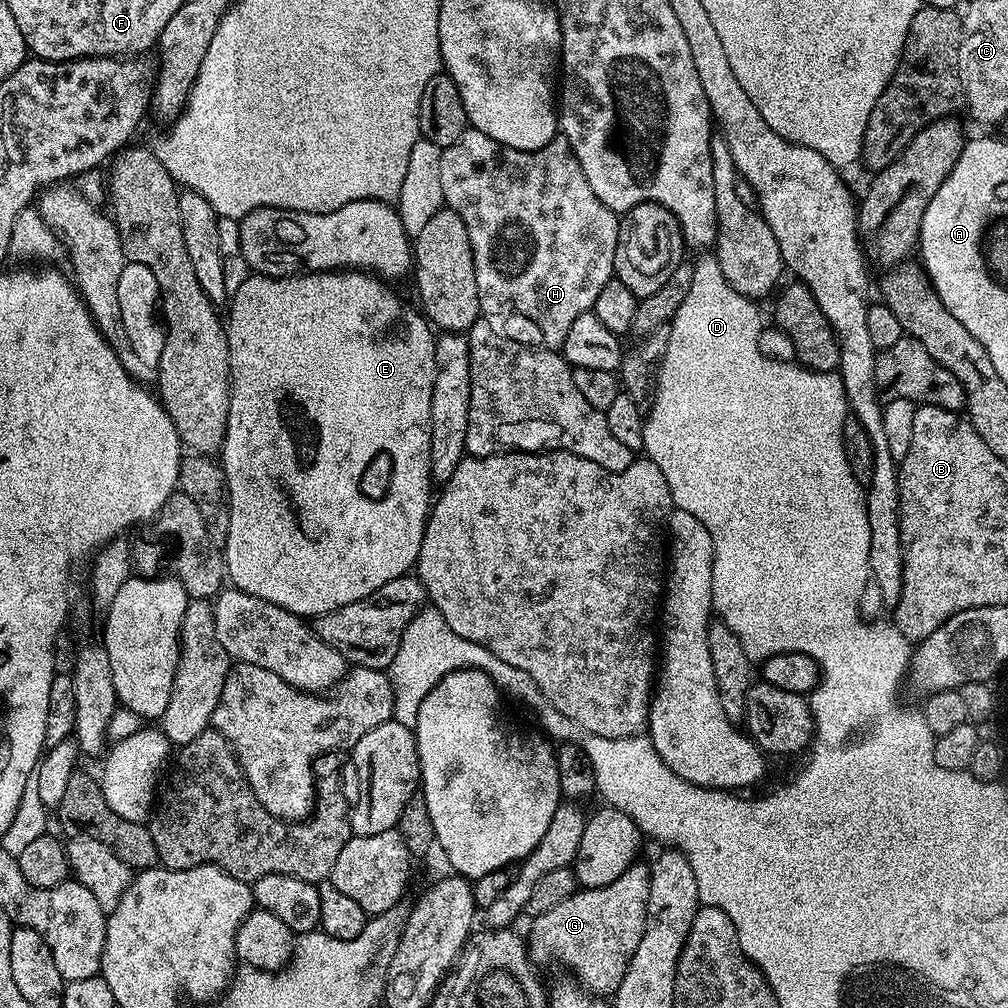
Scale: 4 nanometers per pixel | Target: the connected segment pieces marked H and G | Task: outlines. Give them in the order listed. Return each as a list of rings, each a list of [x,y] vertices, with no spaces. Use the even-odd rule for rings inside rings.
[[[470,126],[464,131],[462,138],[458,138],[458,142],[443,149],[441,180],[445,205],[460,215],[462,222],[466,222],[466,234],[470,234],[470,246],[474,254],[474,278],[478,282],[481,313],[497,318],[496,316],[504,316],[507,312],[517,312],[518,315],[525,316],[530,323],[540,327],[540,332],[544,335],[543,347],[549,350],[563,349],[570,325],[578,319],[578,314],[586,314],[592,310],[602,286],[606,286],[606,282],[614,278],[614,250],[618,246],[618,230],[620,229],[620,216],[610,211],[602,202],[598,202],[598,194],[590,190],[590,182],[586,182],[586,174],[582,174],[582,166],[576,155],[572,153],[572,147],[569,146],[568,141],[557,138],[551,140],[545,148],[523,152],[494,142],[494,138]]]
[[[647,863],[631,864],[626,874],[610,882],[610,886],[577,890],[572,896],[558,902],[553,909],[537,915],[532,920],[532,944],[530,940],[533,961],[561,960],[573,972],[571,975],[589,992],[605,998],[615,994],[618,986],[622,986],[622,978],[626,978],[626,966],[630,966],[630,958],[634,958],[638,942],[642,942],[642,930],[646,926],[646,902],[650,894],[649,871]]]

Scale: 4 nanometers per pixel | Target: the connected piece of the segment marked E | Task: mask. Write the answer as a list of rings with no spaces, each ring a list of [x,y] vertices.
[[[333,270],[330,272],[306,272],[298,276],[261,276],[249,274],[246,282],[231,293],[230,303],[226,312],[226,331],[228,334],[228,374],[230,387],[228,390],[228,421],[224,445],[218,453],[218,463],[224,469],[224,485],[228,487],[228,533],[226,542],[222,545],[224,564],[228,567],[231,583],[246,594],[254,594],[254,598],[262,598],[266,602],[285,608],[301,618],[315,618],[330,610],[338,610],[342,606],[350,606],[350,602],[358,602],[374,590],[386,586],[394,578],[413,571],[416,560],[420,557],[420,547],[424,537],[424,527],[428,524],[430,509],[434,503],[434,481],[432,479],[432,459],[430,458],[430,394],[434,390],[434,346],[436,336],[431,323],[415,307],[407,308],[388,288],[379,275],[368,270]]]

